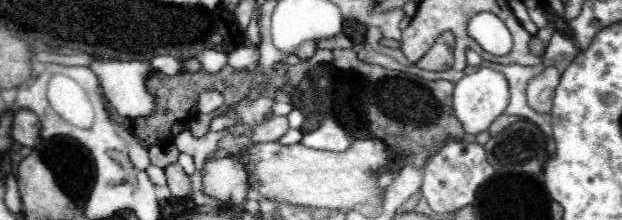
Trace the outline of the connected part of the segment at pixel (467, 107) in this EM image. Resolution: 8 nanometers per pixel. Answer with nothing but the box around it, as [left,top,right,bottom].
[454,67,510,135]

